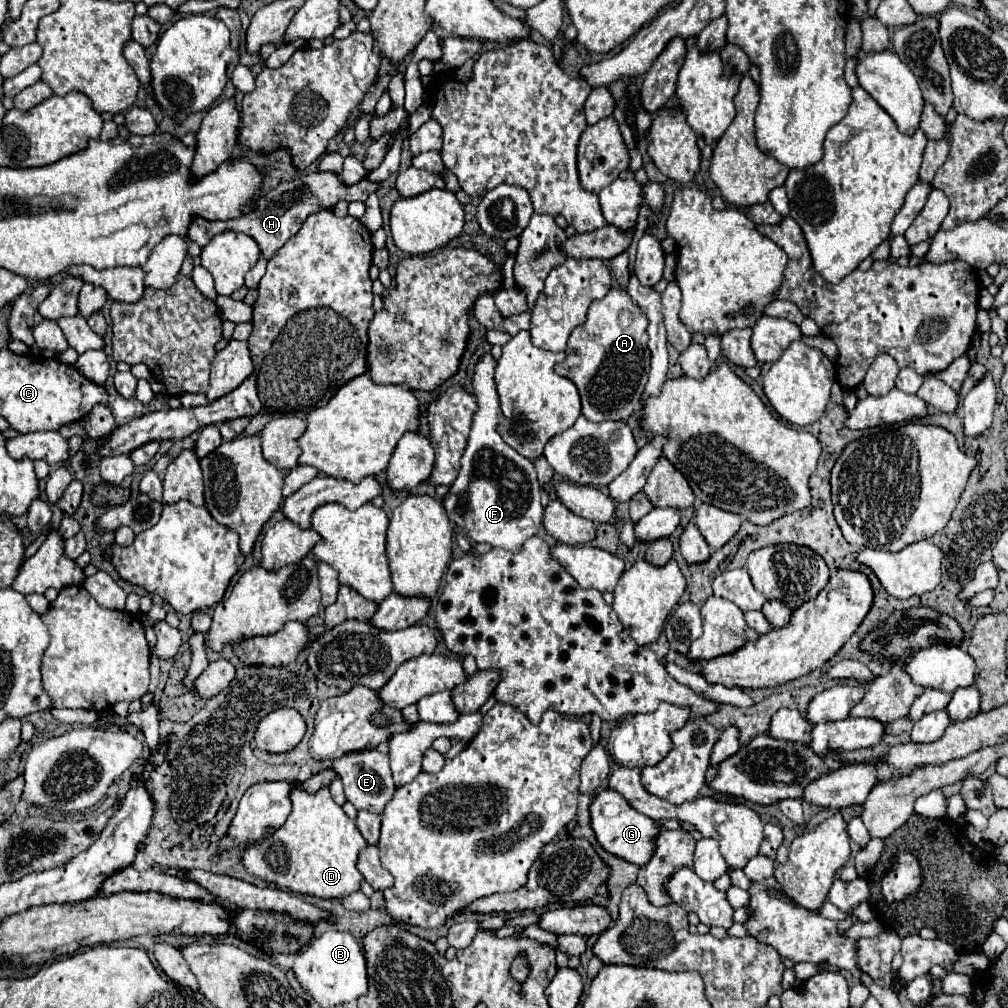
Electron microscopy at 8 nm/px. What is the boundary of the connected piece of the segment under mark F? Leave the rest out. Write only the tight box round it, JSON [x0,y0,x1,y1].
[442,353,542,553]

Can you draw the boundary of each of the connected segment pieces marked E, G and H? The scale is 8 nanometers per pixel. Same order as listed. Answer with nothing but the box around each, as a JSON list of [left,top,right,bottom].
[[332,749,396,813],[590,789,660,865],[188,171,378,259]]

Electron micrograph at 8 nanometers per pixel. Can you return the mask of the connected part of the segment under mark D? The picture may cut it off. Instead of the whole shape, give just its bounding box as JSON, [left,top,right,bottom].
[242,787,366,899]

